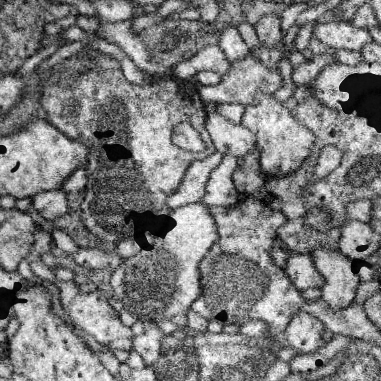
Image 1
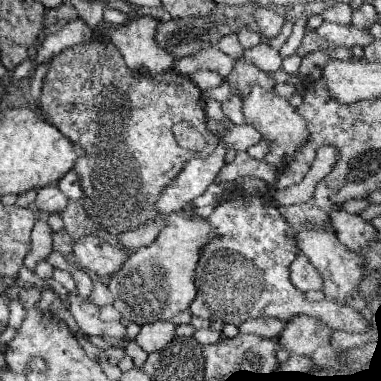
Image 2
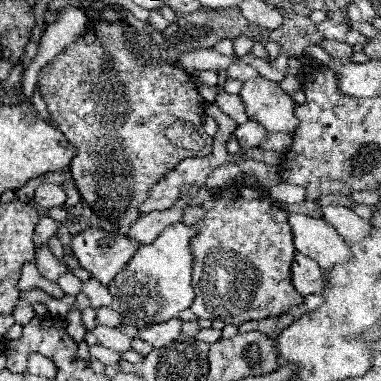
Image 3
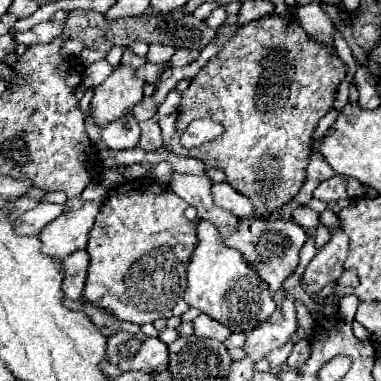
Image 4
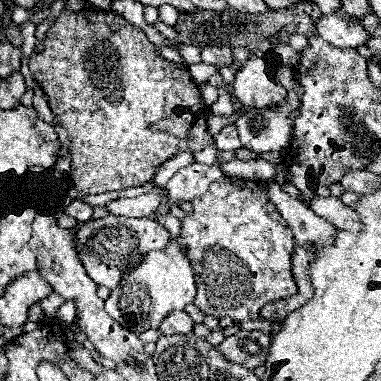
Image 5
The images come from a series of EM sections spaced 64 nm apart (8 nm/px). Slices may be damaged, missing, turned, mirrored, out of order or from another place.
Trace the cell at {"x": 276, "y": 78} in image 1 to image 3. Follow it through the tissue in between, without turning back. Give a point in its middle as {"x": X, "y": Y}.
{"x": 238, "y": 71}

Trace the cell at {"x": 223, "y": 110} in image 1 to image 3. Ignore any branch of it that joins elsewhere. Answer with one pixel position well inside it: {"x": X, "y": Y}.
{"x": 232, "y": 105}

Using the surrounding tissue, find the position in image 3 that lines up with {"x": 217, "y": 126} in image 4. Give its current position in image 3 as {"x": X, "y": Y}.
{"x": 163, "y": 126}

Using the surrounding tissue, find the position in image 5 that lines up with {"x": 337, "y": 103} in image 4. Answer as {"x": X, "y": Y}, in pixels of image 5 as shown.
{"x": 43, "y": 103}

